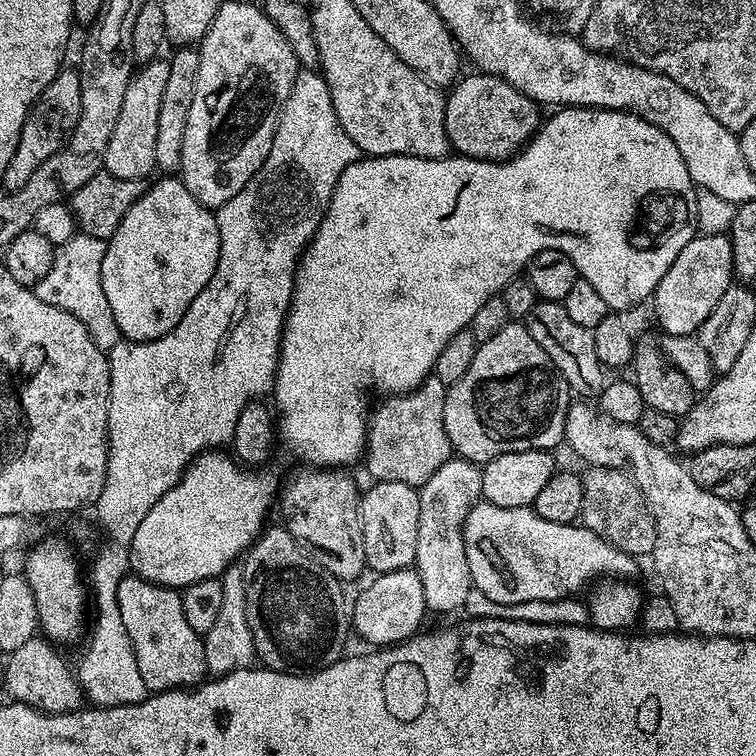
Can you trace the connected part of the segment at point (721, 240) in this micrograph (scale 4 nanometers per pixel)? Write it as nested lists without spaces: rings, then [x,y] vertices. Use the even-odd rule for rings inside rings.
[[[697,234],[693,236],[682,250],[678,250],[678,258],[670,262],[670,270],[662,274],[662,282],[658,282],[655,292],[650,297],[652,312],[660,323],[661,333],[670,336],[696,336],[702,322],[710,318],[714,306],[722,299],[722,294],[734,283],[734,250],[731,239],[727,235],[709,236]]]

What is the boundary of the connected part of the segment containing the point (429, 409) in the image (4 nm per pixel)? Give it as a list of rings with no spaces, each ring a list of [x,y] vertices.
[[[435,374],[425,378],[414,390],[389,395],[373,407],[368,422],[368,443],[362,464],[368,467],[373,481],[406,482],[419,489],[454,453],[446,434],[444,403],[448,388]]]

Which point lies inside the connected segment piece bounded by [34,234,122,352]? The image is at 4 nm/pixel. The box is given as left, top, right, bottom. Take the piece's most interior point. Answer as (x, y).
(74, 282)

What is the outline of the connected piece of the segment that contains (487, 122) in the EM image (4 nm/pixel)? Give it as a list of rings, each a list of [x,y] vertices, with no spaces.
[[[475,75],[457,79],[447,93],[444,121],[449,145],[459,155],[472,156],[476,160],[510,160],[536,135],[542,123],[541,109],[536,101],[514,90],[514,86],[502,78]]]

